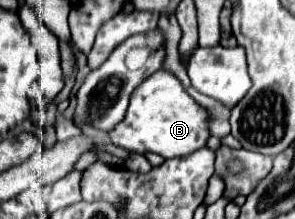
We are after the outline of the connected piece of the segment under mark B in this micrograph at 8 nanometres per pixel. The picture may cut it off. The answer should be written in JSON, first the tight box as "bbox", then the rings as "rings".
{"bbox":[109,70,209,158],"rings":[[[157,70],[145,78],[129,98],[129,112],[121,124],[109,134],[115,146],[121,146],[135,154],[157,152],[163,158],[181,158],[209,140],[209,112],[199,106],[181,86],[181,82],[167,70]]]}

